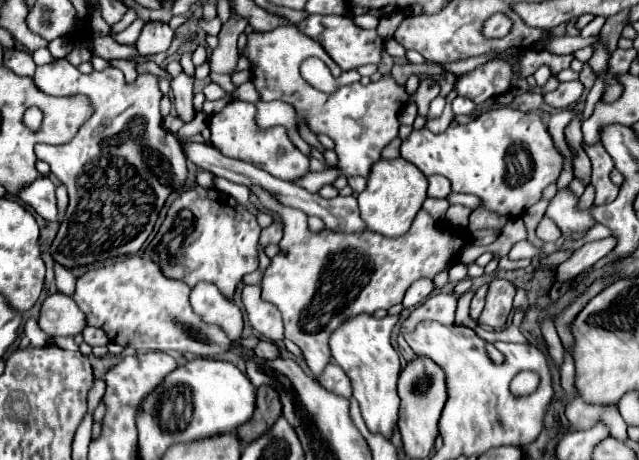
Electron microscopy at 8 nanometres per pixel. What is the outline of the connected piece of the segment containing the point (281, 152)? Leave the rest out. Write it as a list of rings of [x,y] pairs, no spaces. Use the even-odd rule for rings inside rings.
[[[237,99],[230,101],[220,113],[212,115],[210,131],[212,131],[212,143],[216,145],[216,149],[228,157],[238,157],[242,161],[254,163],[256,167],[284,181],[298,181],[300,177],[309,173],[310,159],[302,151],[292,147],[286,127],[270,127],[262,131],[256,125],[255,116],[254,104]]]

